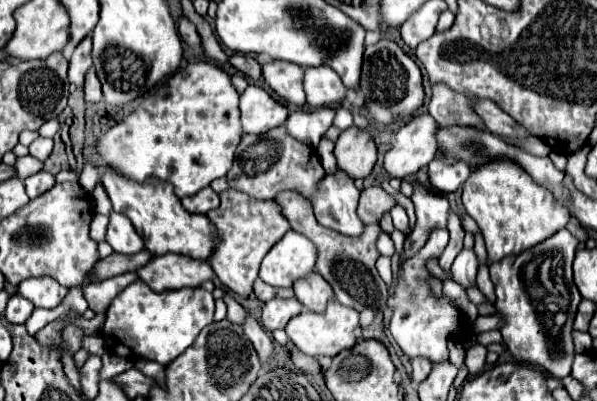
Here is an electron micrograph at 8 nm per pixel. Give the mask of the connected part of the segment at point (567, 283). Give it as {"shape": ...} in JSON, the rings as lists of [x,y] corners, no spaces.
{"shape":[[[561,229],[529,251],[489,265],[497,295],[493,307],[503,323],[501,335],[507,351],[515,361],[541,367],[555,379],[571,375],[575,355],[573,319],[581,301],[571,271],[575,247],[577,239],[567,229]]]}

